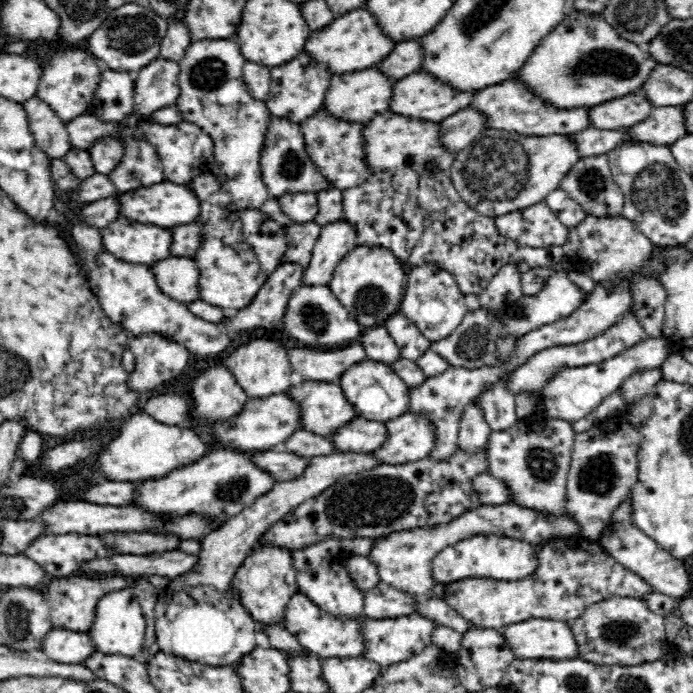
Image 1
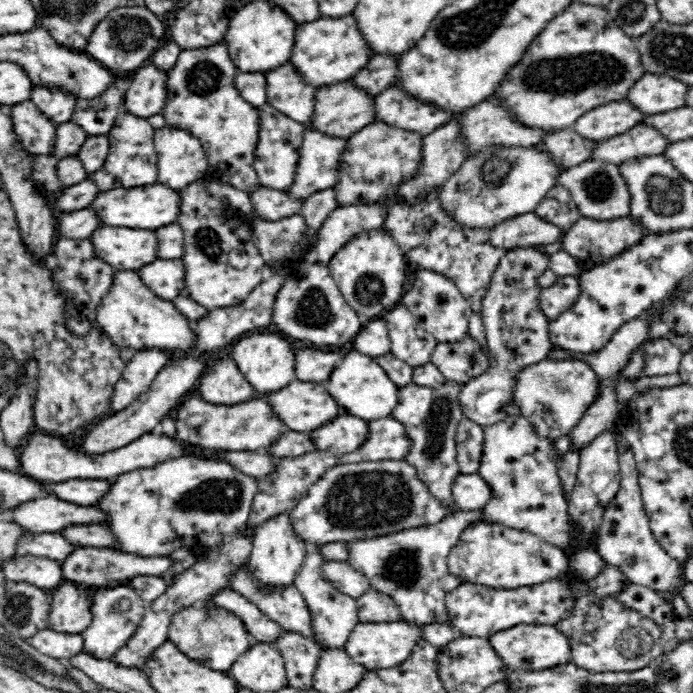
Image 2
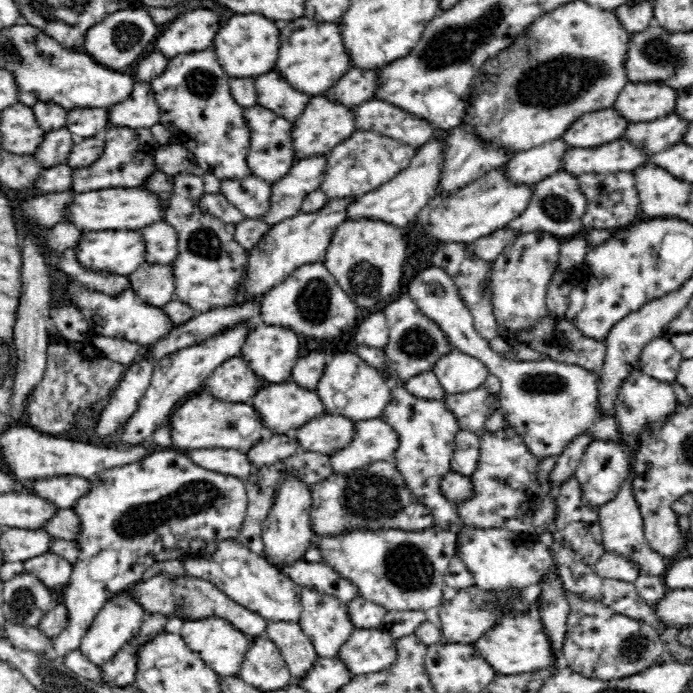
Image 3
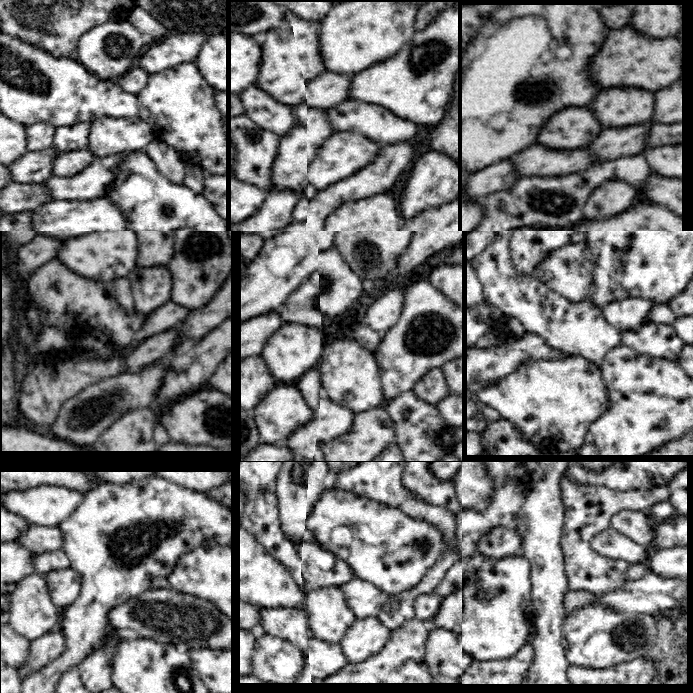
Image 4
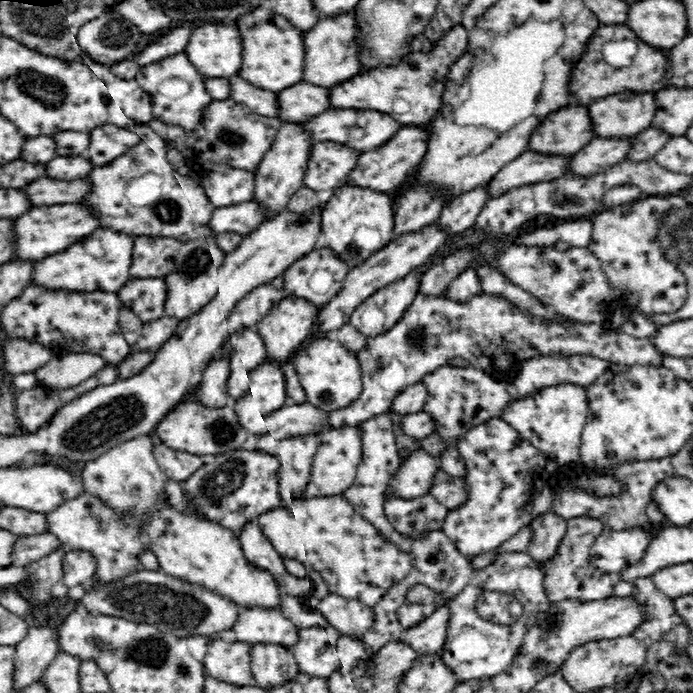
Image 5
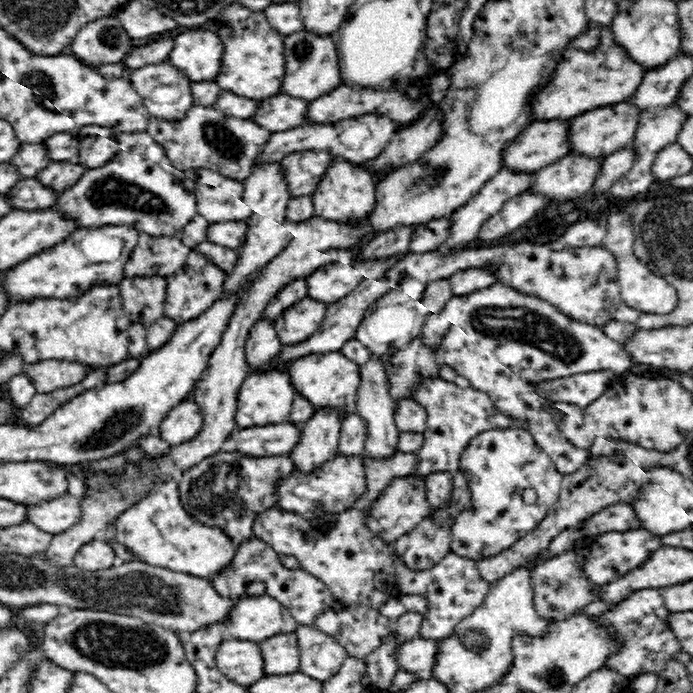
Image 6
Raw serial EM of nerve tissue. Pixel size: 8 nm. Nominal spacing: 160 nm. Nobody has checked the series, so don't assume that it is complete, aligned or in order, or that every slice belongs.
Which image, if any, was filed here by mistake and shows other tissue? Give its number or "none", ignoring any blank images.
none

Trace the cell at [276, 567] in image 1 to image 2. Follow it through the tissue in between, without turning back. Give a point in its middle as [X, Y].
[278, 553]

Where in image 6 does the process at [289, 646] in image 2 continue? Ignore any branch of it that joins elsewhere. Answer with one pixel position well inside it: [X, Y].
[253, 619]

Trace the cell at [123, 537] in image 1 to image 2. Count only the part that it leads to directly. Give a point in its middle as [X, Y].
[89, 535]

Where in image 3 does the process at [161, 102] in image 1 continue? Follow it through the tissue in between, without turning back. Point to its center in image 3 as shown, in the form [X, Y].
[140, 111]

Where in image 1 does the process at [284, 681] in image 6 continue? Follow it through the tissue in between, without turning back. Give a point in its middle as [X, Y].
[348, 677]

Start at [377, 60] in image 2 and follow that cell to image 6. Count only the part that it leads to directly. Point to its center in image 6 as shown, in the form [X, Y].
[279, 114]

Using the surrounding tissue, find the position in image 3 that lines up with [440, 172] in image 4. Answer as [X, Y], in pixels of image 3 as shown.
[445, 180]

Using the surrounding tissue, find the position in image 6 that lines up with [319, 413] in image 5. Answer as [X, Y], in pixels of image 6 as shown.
[329, 424]

